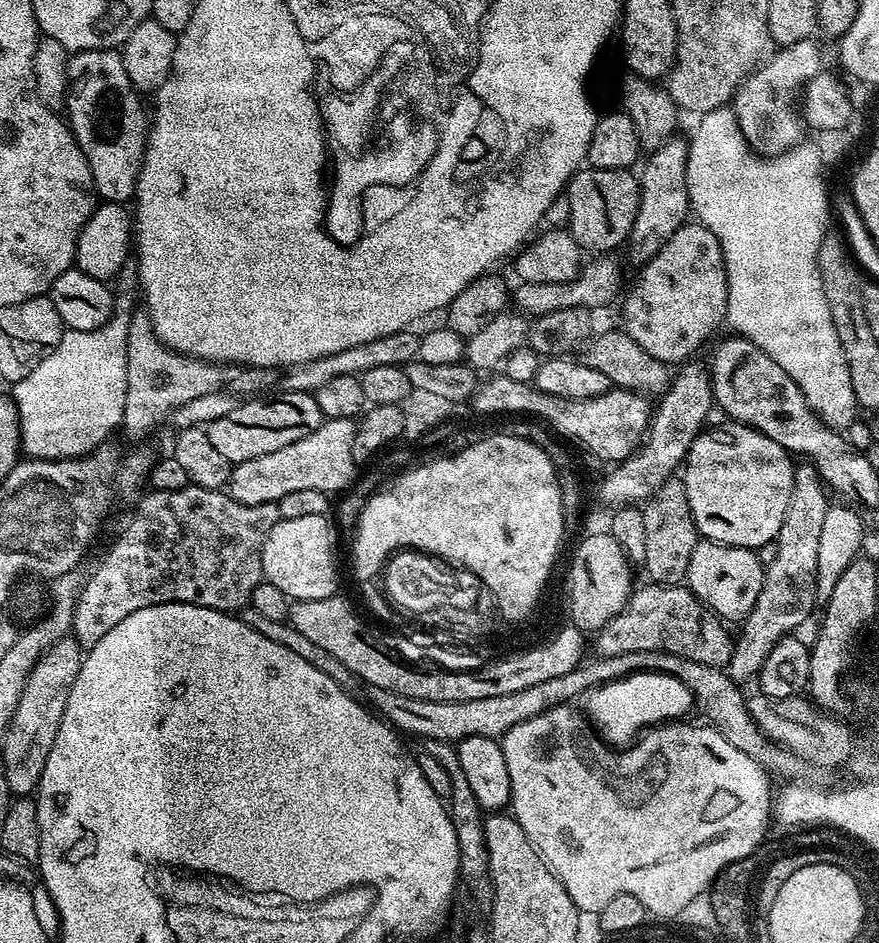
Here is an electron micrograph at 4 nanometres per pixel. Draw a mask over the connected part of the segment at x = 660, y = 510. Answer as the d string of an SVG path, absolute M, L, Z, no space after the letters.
M683 479L662 482L662 486L658 486L658 490L643 501L642 511L642 526L646 526L646 558L642 568L648 571L647 579L653 584L680 584L688 575L690 554L694 554L698 539Z

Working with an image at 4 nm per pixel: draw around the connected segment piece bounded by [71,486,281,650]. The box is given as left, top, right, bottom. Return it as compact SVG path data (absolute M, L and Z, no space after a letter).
M189 486L177 492L158 492L152 490L149 493L149 496L141 498L140 505L137 506L136 513L132 516L132 521L125 526L124 533L113 542L112 549L105 554L104 561L93 570L92 577L89 580L85 579L83 581L80 596L76 599L76 613L72 619L71 631L71 635L75 636L81 649L87 650L94 647L98 642L102 642L103 636L110 630L114 630L114 626L118 626L118 622L122 622L122 618L130 618L130 614L134 614L134 610L142 610L146 606L158 606L159 604L193 604L194 606L213 608L219 612L229 614L235 613L237 610L243 610L249 607L252 591L264 580L262 546L266 542L270 530L274 530L274 526L281 519L277 503L243 504L232 496L229 496L227 491L219 488L198 488L195 486Z

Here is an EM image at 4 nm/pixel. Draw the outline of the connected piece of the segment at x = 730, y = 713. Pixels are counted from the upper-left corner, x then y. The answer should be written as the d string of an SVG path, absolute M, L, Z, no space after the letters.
M635 652L634 654L614 654L603 658L585 659L570 674L561 674L559 678L546 678L538 686L526 686L526 690L514 690L514 694L502 694L499 698L473 698L470 702L426 702L422 698L402 698L390 690L369 687L368 696L372 699L371 707L397 732L412 736L421 736L424 742L446 740L459 742L468 736L481 736L491 740L503 738L518 722L526 722L546 710L568 704L580 698L584 692L600 684L612 683L634 672L665 672L681 679L693 692L698 708L705 712L707 723L730 742L737 750L742 750L749 758L754 758L758 766L768 772L769 777L781 776L781 781L788 782L793 778L812 778L817 775L816 765L803 760L788 748L775 744L759 728L748 709L748 696L739 683L728 675L724 668L706 666L690 658L682 658L669 652Z

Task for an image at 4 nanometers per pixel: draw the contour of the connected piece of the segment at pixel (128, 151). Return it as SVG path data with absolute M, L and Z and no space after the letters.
M86 50L69 59L66 120L82 154L86 154L90 174L94 174L97 197L109 204L127 205L136 195L150 127L140 100L143 100L141 93L130 82L119 51Z

